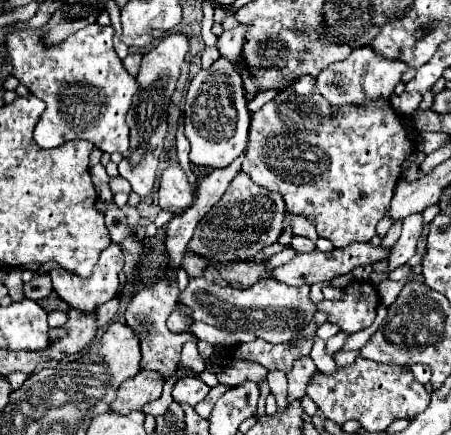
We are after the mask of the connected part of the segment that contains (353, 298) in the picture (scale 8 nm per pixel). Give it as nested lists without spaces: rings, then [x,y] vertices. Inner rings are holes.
[[[353,281],[349,287],[345,287],[345,295],[341,301],[323,299],[319,303],[319,311],[327,313],[329,321],[339,325],[341,331],[353,333],[373,323],[377,305],[377,287],[373,287],[369,281]]]

